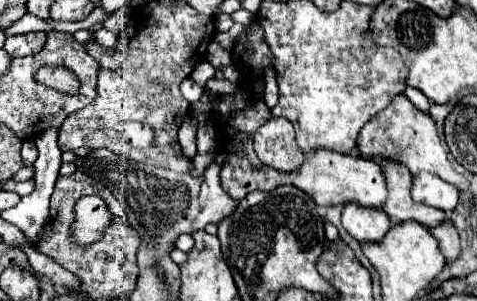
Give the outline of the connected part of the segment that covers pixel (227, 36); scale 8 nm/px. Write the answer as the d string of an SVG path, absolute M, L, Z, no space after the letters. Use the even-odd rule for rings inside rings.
M235 23L229 31L225 31L225 33L215 33L215 41L217 43L221 43L223 45L223 49L227 49L227 51L231 51L231 47L235 45L235 39L237 39L237 35L241 35L245 31L245 25L239 25L239 23Z

